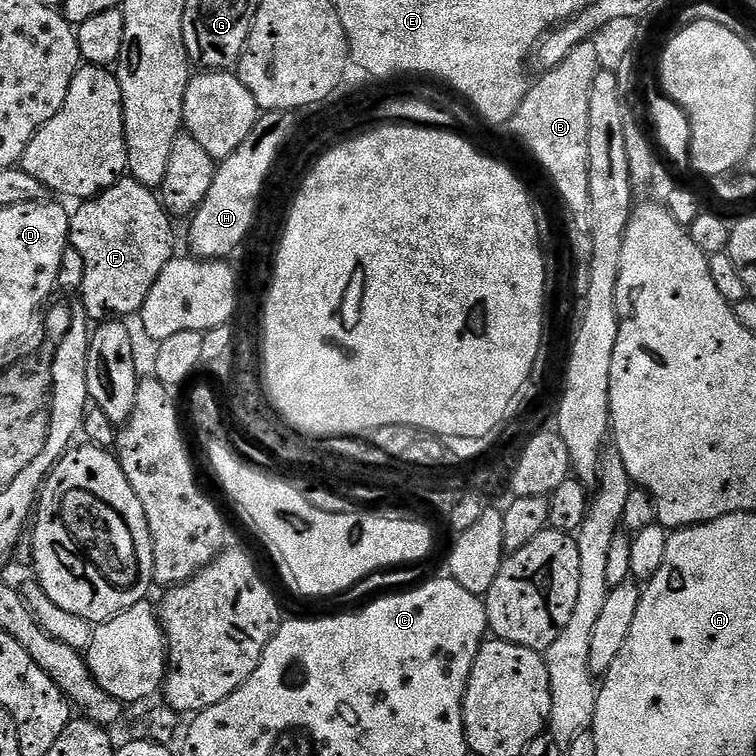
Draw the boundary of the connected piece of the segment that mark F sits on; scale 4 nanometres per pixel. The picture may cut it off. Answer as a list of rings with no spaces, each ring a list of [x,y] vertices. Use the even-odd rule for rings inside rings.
[[[126,176],[78,207],[70,218],[69,243],[82,254],[86,266],[80,300],[89,319],[100,322],[111,316],[126,318],[139,313],[163,267],[176,256],[171,215],[161,197]]]

